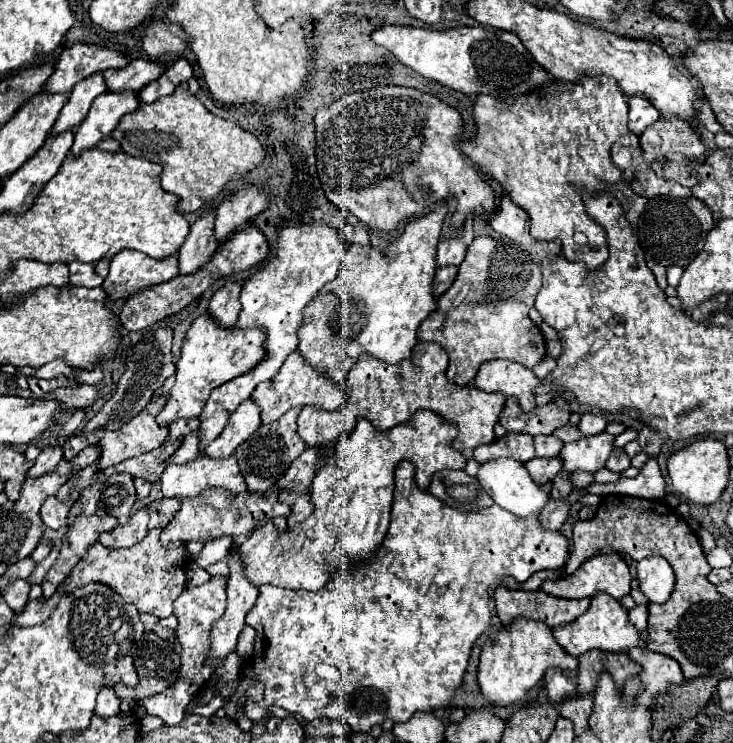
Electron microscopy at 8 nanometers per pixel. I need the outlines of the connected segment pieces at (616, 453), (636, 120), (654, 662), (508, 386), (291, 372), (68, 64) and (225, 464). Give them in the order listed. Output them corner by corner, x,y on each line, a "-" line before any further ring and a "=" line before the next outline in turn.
614,448
610,458
608,458
608,462
606,462
606,468
612,470
612,472
622,472
628,466
630,466
630,458
628,458
626,450
624,448
=
628,98
628,104
630,104
630,122
628,122
628,128
630,132
634,132
636,136
640,136
644,132
646,126
650,126
652,122
658,120
660,112
646,100
646,98
=
634,646
630,652
630,658
642,666
642,680
644,688
638,692
638,702
644,706
652,706
654,698
668,690
668,684
680,684
684,682
682,670
674,658
650,652
644,646
=
508,360
484,362
476,374
474,384
484,392
504,392
506,396
516,396
524,412
536,408
534,390
540,380
530,368
522,364
=
292,352
284,360
282,368
278,370
274,378
256,386
256,390
252,392
252,400
262,410
262,422
274,422
276,418
280,418
286,410
294,406
312,404
312,406
320,406
322,410
336,410
346,400
346,393
343,384
336,384
326,374
320,374
318,370
314,370
300,352
=
76,42
64,48
56,62
54,74
46,82
46,92
70,92
80,80
92,76
94,72
104,72
108,68
124,68
130,58
104,46
=
206,454
198,456
196,460
190,460
186,464
170,464
162,472
162,494
166,498
190,498
192,494
198,494
206,488
226,488
232,494
240,494
246,488
244,476
236,464
234,456
228,458
210,458

